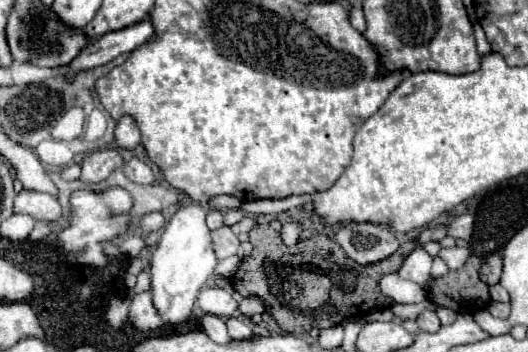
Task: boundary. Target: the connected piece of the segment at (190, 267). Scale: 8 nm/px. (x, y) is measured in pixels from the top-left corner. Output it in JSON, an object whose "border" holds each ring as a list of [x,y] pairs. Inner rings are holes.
{"border":[[[199,204],[181,206],[165,226],[151,260],[151,296],[161,318],[169,324],[183,322],[191,316],[193,304],[207,278],[215,274],[217,256],[211,242],[211,230],[205,224],[207,210]]]}

